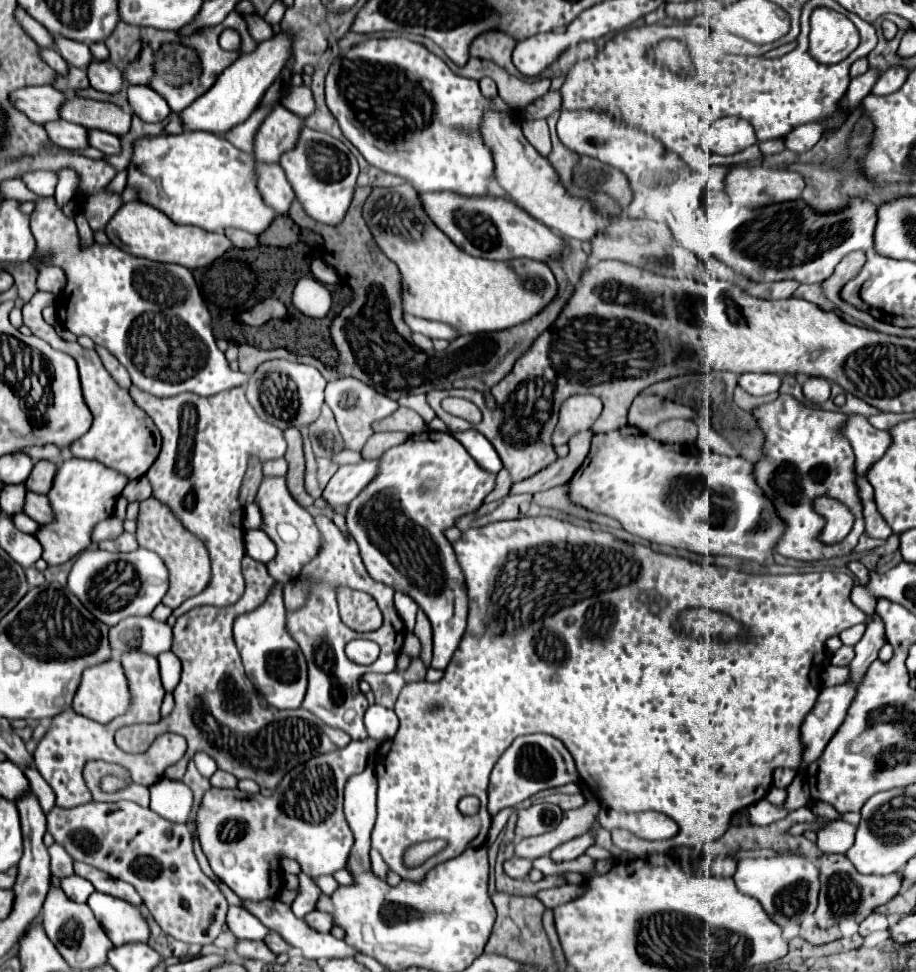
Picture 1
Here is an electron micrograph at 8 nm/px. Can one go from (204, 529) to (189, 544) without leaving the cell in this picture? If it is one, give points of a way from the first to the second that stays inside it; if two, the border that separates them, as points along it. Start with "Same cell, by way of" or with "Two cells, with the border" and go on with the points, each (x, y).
Two cells, with the border (169, 509), (176, 513), (177, 519), (181, 520), (181, 525), (184, 525), (185, 529), (190, 530), (201, 541), (204, 541), (211, 560), (211, 578)

